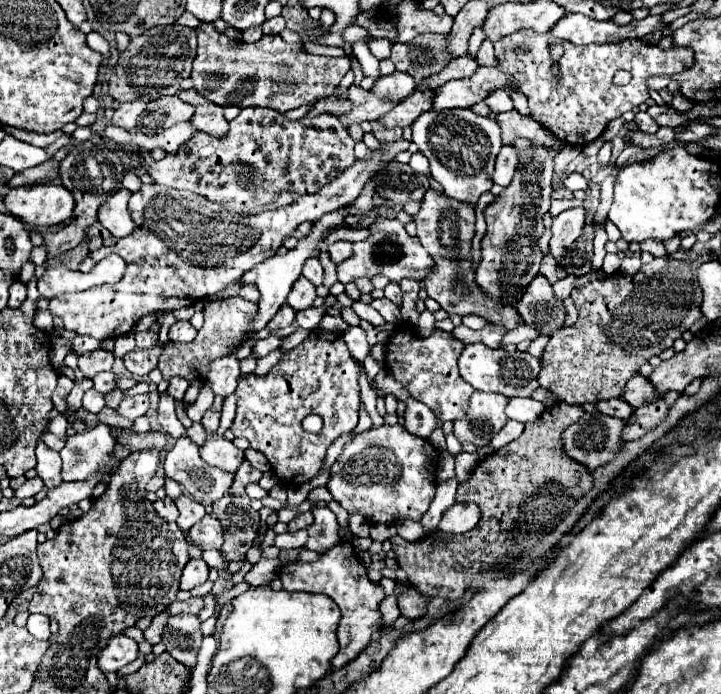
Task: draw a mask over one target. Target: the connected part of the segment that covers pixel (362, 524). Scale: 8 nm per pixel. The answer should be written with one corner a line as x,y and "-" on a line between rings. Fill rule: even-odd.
348,515
348,525
350,525
352,535
356,535
356,537
368,537
370,521
366,517
362,517
362,515

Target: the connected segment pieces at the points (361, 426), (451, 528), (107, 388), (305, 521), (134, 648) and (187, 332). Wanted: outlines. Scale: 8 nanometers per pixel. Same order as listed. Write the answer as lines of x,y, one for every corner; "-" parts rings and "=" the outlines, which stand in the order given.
361,402
359,407
358,425
354,427
352,435
360,435
360,433
364,433
364,431
366,431
366,429
370,429
370,427
372,427
372,419
370,419
370,416
367,413
364,404
=
456,503
444,511
438,529
444,533
460,535
472,531
480,521
480,509
476,503
=
108,371
108,373
98,373
98,375
94,377
94,389
96,389
98,393
102,393
102,395
114,391
114,389
116,389
116,375
114,375
112,371
=
308,511
308,513
300,513
294,521
290,521
290,523
288,523
288,529
290,529
290,531
308,529
312,523
314,523
314,515
=
114,635
108,639
106,647
98,655
98,667
104,673
118,671
120,667
132,663
138,657
138,643
126,635
=
176,321
170,327
170,341
186,343
186,341
194,341
194,337
196,337
196,329
190,325
190,321

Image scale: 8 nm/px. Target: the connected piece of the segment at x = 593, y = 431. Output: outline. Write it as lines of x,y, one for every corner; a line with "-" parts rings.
584,413
578,423
562,433
562,451
588,471
594,471
594,467
608,463
618,453
622,429
622,419

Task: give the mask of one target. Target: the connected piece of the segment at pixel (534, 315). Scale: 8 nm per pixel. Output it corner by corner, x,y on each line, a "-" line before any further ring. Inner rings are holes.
536,275
516,303
524,323
538,329
542,335
552,335
564,321
564,303
552,291
544,275

